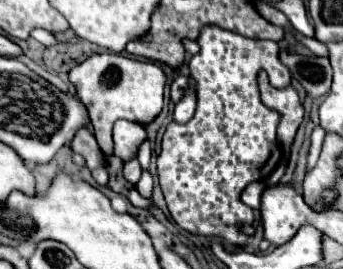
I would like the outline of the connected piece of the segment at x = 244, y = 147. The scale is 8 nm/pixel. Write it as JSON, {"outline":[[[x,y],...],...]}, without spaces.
{"outline":[[[205,27],[201,31],[199,53],[189,61],[189,73],[197,83],[197,109],[189,123],[169,123],[161,153],[157,155],[157,177],[163,189],[167,207],[175,223],[195,235],[205,237],[219,237],[233,245],[245,245],[249,238],[237,225],[253,223],[253,209],[247,207],[239,195],[247,183],[255,179],[267,177],[283,159],[283,151],[275,141],[275,131],[279,123],[279,115],[273,109],[267,109],[259,99],[257,89],[257,71],[265,69],[273,87],[289,87],[291,75],[289,69],[279,61],[279,45],[273,41],[257,41],[247,39],[237,33],[221,31],[221,27]]]}

